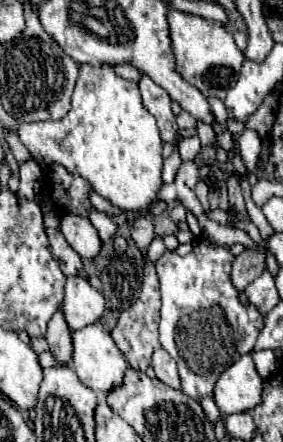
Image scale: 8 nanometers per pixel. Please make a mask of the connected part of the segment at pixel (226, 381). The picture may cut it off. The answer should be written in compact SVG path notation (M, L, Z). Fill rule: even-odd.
M250 354L234 362L216 382L214 400L222 416L252 410L260 404L264 378L256 372Z

